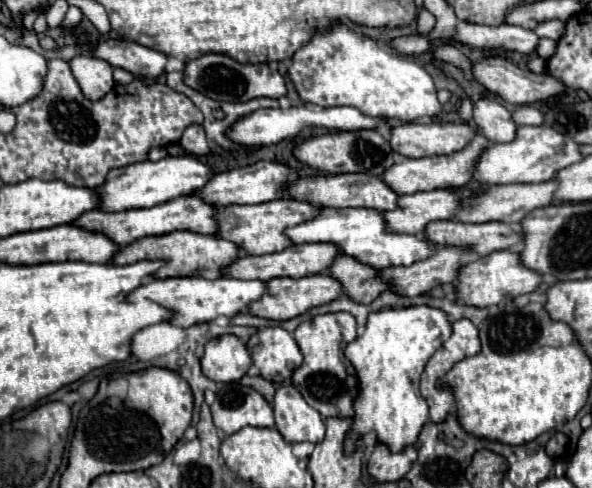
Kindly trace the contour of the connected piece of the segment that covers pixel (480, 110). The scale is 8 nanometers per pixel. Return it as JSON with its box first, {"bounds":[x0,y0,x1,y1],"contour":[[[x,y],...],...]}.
{"bounds":[474,98,518,142],"contour":[[[480,98],[474,104],[474,122],[492,142],[512,142],[518,132],[512,112],[496,100]]]}

